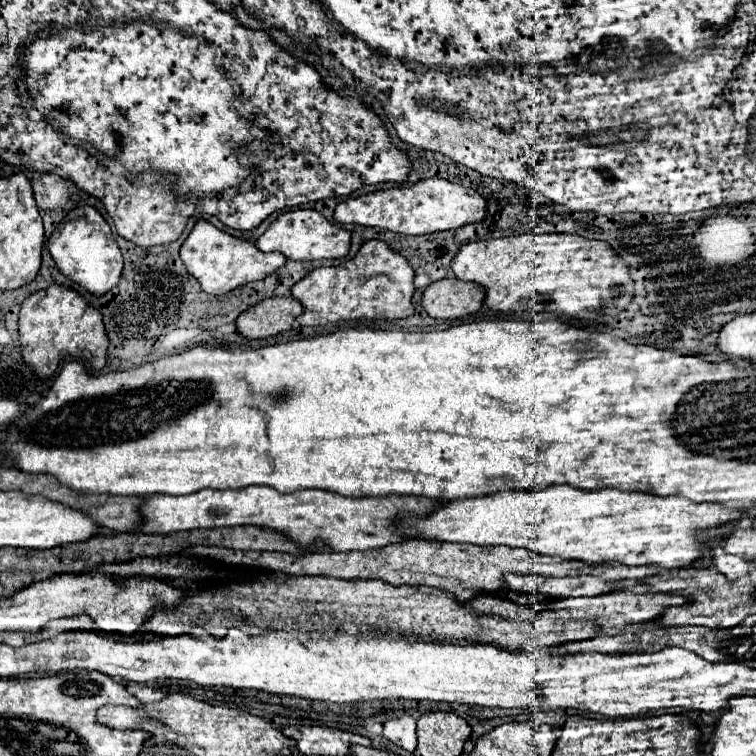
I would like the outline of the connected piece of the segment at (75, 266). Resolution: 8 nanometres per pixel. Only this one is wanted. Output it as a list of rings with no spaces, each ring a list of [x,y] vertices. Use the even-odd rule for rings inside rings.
[[[90,208],[90,214],[84,218],[76,218],[70,222],[62,222],[52,236],[48,238],[48,250],[54,258],[58,270],[72,282],[80,284],[86,292],[94,296],[102,296],[110,292],[122,274],[122,254],[118,244],[112,238],[110,226],[100,216],[100,212]]]

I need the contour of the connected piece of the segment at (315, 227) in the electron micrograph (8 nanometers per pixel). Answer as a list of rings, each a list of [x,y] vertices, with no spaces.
[[[288,210],[256,240],[256,248],[262,252],[282,252],[288,260],[332,260],[348,254],[350,232],[328,222],[316,210]]]

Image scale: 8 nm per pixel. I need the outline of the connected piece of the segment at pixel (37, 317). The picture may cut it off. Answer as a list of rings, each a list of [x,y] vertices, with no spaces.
[[[52,284],[50,288],[28,296],[20,308],[18,334],[24,362],[42,380],[52,378],[60,360],[64,358],[76,358],[92,370],[100,370],[106,364],[108,336],[104,330],[102,314],[90,308],[72,288]]]

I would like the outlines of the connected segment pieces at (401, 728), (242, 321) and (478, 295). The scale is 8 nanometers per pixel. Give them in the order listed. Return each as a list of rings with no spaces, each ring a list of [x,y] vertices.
[[[412,716],[392,718],[384,724],[384,736],[396,746],[414,752],[416,748],[416,720]]]
[[[292,296],[268,298],[248,308],[236,318],[238,334],[248,340],[276,336],[284,330],[290,330],[294,318],[302,314],[302,304]]]
[[[444,278],[430,284],[422,294],[422,308],[440,320],[456,320],[480,310],[486,290],[458,278]]]

